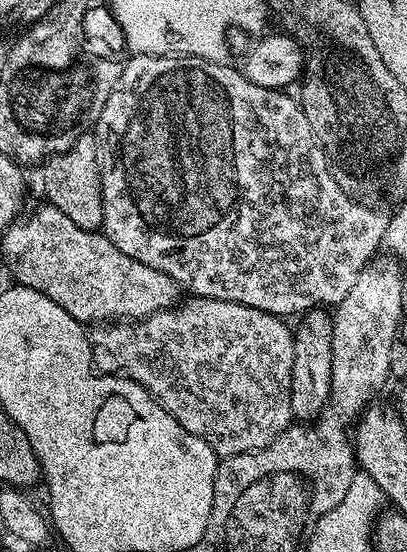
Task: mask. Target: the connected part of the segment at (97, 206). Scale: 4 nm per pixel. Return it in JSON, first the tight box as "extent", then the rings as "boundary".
{"extent":[44,132,103,231],"boundary":[[[92,132],[85,133],[72,147],[58,157],[44,162],[45,193],[48,204],[54,205],[75,227],[94,231],[103,226],[103,199],[101,198],[101,175],[103,172],[103,149],[93,138]]]}

